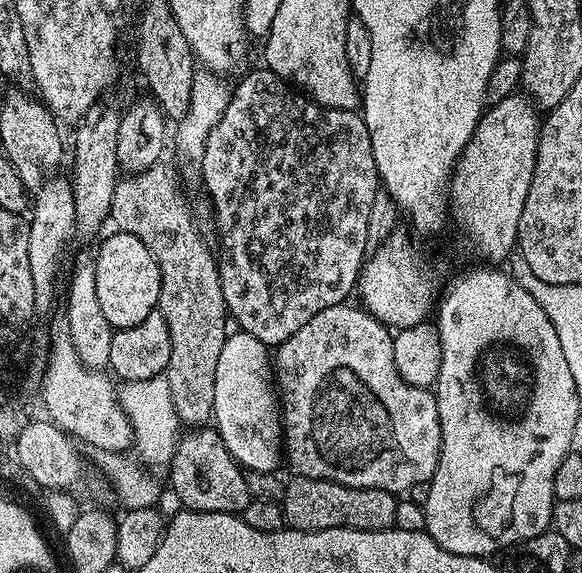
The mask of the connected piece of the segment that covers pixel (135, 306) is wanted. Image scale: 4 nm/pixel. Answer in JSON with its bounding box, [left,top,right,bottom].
[95,230,160,330]

